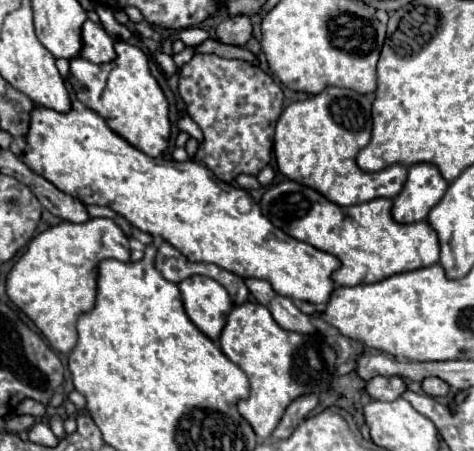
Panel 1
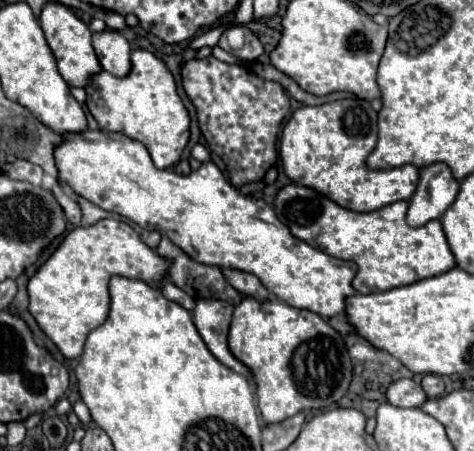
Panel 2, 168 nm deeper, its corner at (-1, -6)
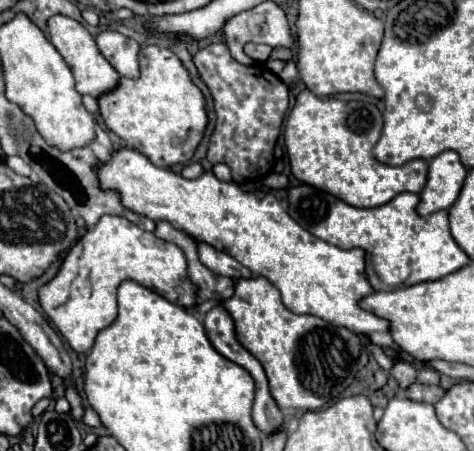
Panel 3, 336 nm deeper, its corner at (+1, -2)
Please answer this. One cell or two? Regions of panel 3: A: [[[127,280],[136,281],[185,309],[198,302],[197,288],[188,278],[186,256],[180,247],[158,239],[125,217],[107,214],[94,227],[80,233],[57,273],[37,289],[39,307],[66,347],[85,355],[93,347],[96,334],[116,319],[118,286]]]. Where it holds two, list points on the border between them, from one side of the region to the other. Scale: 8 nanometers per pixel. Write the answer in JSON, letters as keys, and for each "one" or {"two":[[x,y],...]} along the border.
{"A":"one"}

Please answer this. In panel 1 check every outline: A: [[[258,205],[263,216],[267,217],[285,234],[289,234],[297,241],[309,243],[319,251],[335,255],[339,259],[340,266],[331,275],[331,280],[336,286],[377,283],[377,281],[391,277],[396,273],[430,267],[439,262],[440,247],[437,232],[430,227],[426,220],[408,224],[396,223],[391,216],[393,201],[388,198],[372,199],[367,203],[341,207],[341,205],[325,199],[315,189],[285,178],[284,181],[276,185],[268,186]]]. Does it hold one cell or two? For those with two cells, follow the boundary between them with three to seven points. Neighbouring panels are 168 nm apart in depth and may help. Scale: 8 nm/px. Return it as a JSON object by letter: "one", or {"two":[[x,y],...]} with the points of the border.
{"A":"one"}

